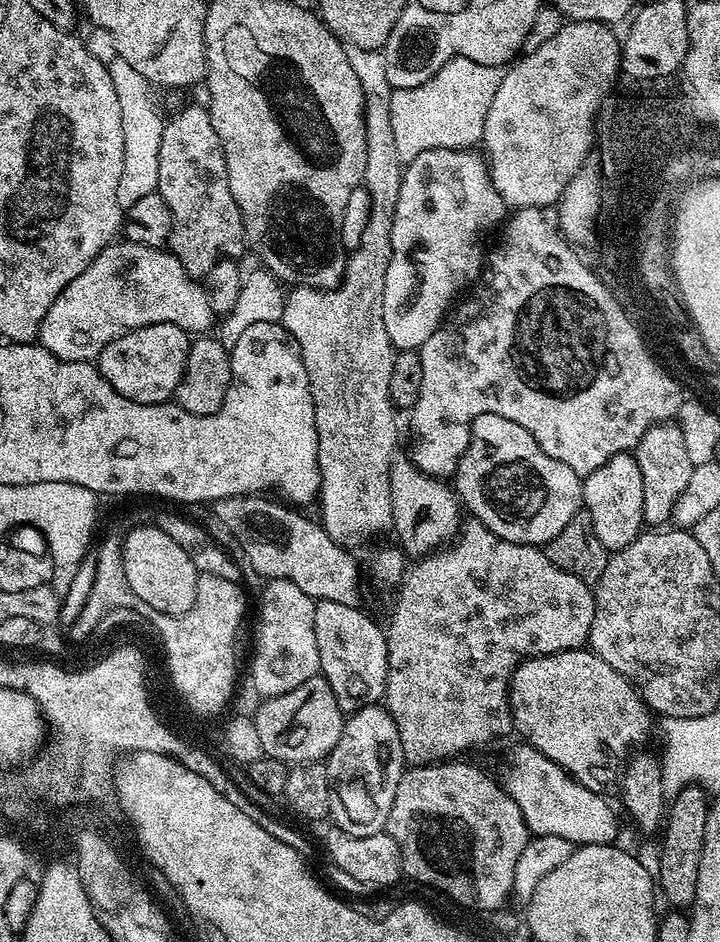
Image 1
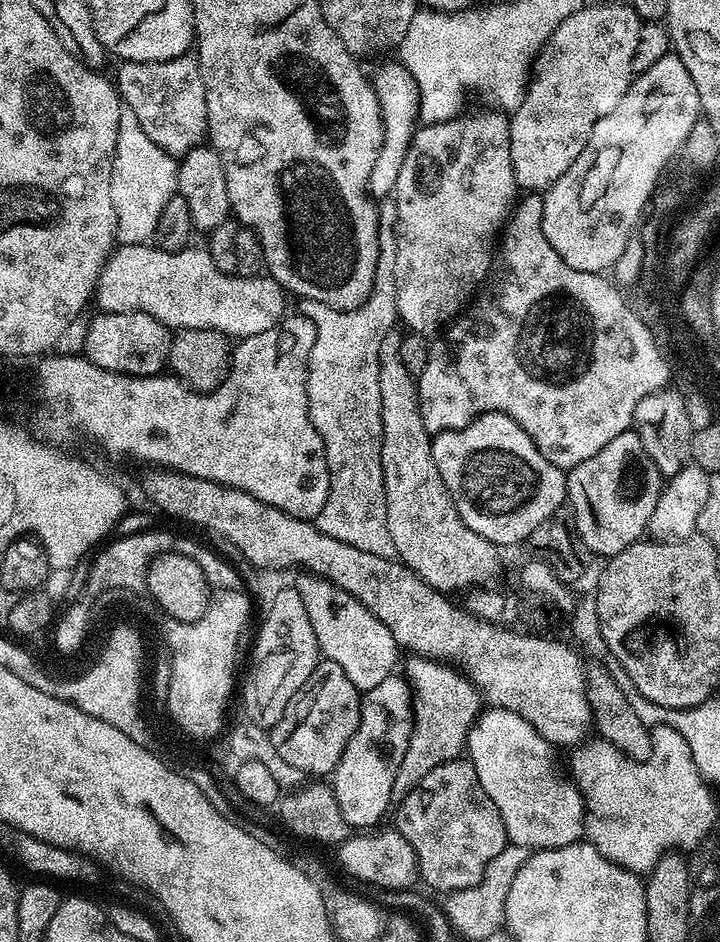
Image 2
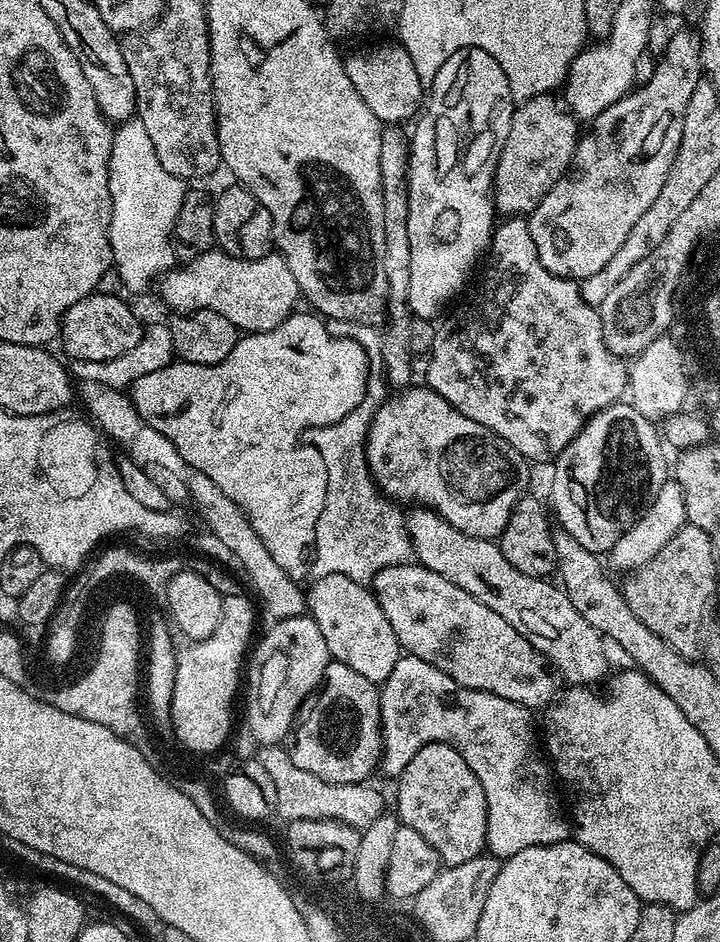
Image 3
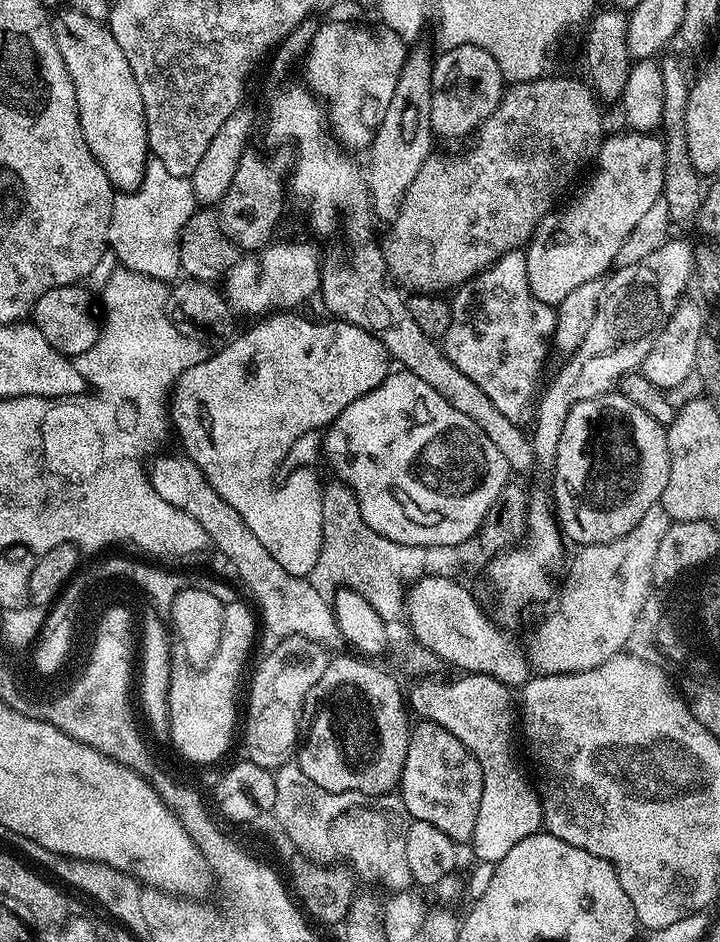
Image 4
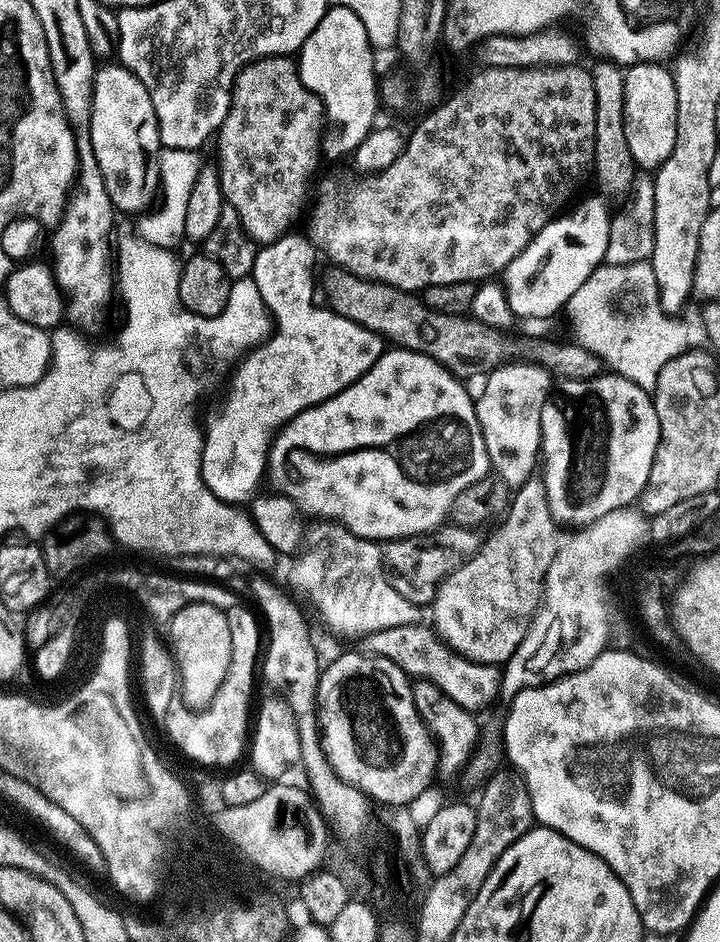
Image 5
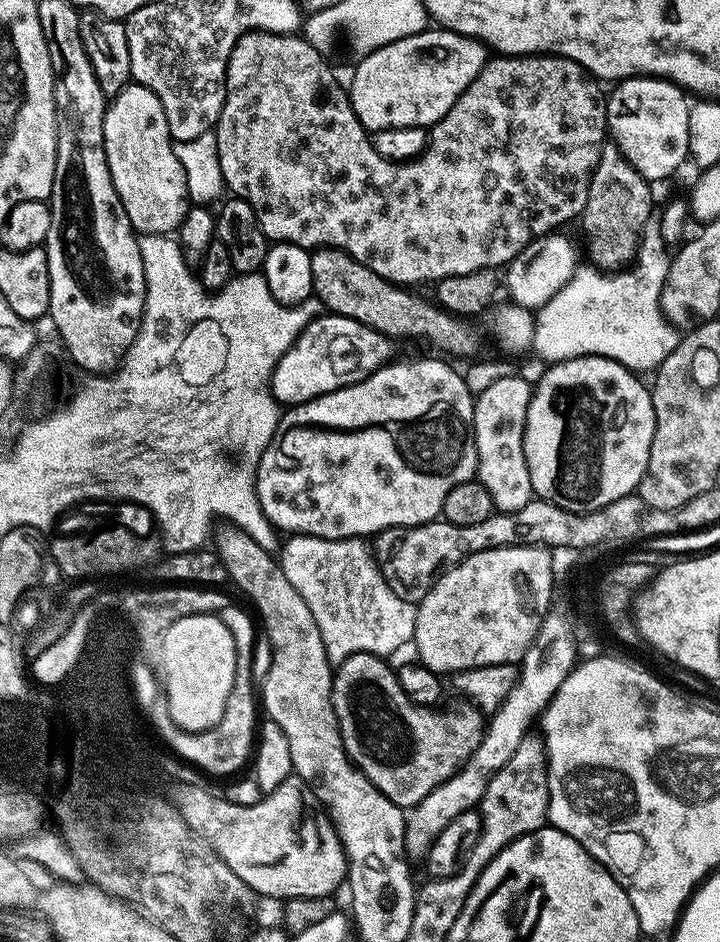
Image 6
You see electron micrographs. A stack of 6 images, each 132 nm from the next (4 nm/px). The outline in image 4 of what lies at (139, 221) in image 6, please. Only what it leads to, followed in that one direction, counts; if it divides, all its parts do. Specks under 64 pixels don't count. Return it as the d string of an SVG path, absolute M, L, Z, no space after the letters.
M67 6L61 8L57 16L55 13L51 17L52 32L74 82L82 134L94 158L106 170L113 189L133 192L142 182L150 159L142 90L138 90L134 70L130 70L130 62L126 62L122 46L114 42L107 23L86 18L86 14L78 14L78 10Z

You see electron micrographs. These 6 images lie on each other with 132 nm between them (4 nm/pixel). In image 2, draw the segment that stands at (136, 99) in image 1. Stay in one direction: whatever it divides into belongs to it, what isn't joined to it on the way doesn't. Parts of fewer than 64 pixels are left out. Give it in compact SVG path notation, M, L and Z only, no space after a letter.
M121 107L118 118L118 146L114 146L114 162L110 170L110 202L114 202L114 214L116 215L116 239L120 244L147 244L156 235L158 217L162 214L166 202L177 195L176 169L178 167L177 157L166 154L158 142L152 141L138 126L138 118L134 110Z

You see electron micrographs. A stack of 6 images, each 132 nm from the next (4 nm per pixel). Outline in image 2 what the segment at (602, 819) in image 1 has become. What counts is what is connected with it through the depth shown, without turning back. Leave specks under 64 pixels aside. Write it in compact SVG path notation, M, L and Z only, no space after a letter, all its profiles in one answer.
M488 706L481 711L480 717L474 722L474 726L468 735L466 756L467 759L471 760L474 770L478 774L478 782L482 782L482 790L486 790L486 794L490 794L490 802L494 802L494 806L498 806L498 814L502 814L502 826L506 826L509 844L517 844L529 850L561 848L577 843L585 835L584 799L580 797L580 792L576 789L576 785L572 783L569 773L565 769L564 772L560 769L560 764L556 761L556 755L558 755L557 749L548 744L546 738L542 738L542 734L538 734L538 730L534 730L534 726L530 726L530 722L526 722L526 718L522 718L522 714L514 714L514 710L502 710L501 708Z

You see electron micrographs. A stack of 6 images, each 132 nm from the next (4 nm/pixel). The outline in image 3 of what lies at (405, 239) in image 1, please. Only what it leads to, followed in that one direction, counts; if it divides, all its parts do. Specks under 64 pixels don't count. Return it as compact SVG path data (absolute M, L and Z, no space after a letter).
M459 48L450 54L427 89L426 103L415 121L417 124L412 136L410 132L408 145L409 218L406 227L410 238L409 310L415 319L435 321L465 291L464 283L472 267L481 263L491 245L494 225L498 220L494 203L496 167L502 146L506 146L506 138L510 134L513 111L510 82L502 66L494 57L474 54L471 48Z

